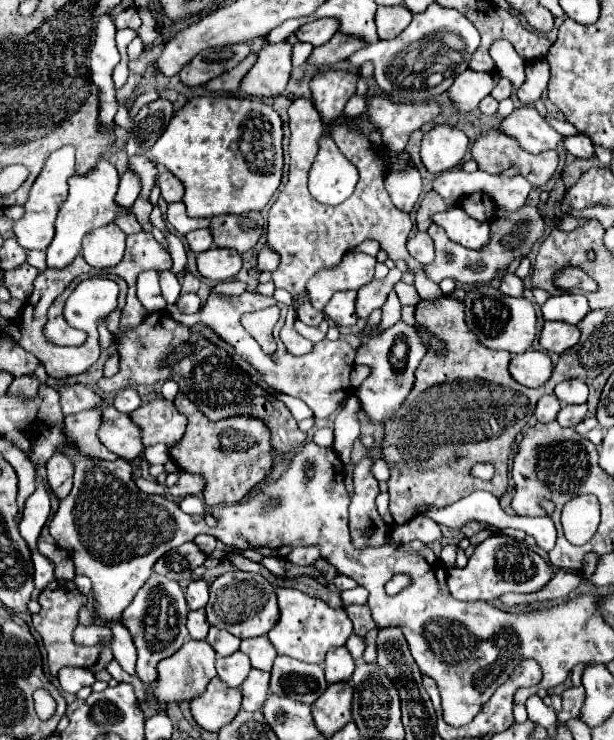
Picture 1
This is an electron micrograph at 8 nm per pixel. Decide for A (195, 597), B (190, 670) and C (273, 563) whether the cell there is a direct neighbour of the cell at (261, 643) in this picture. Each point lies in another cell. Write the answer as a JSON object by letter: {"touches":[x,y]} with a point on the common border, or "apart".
{"A":"apart","B":"apart","C":"apart"}

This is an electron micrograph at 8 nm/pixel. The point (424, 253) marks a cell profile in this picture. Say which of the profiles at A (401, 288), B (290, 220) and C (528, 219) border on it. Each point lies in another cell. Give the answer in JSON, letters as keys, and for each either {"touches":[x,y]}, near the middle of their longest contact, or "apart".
{"A":"apart","B":{"touches":[412,255]},"C":{"touches":[433,247]}}

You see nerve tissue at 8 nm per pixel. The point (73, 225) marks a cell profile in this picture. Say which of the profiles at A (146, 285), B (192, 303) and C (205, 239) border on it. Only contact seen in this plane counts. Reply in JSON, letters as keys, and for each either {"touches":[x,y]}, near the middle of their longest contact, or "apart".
{"A":"apart","B":"apart","C":"apart"}

